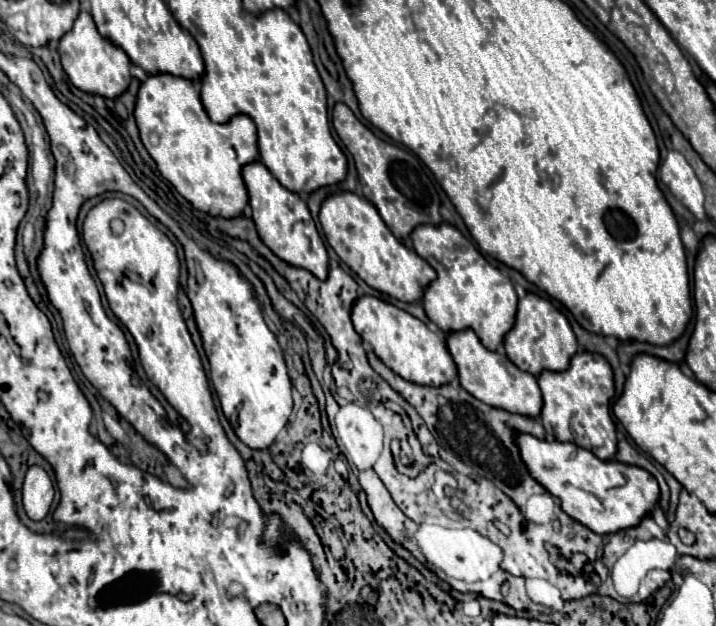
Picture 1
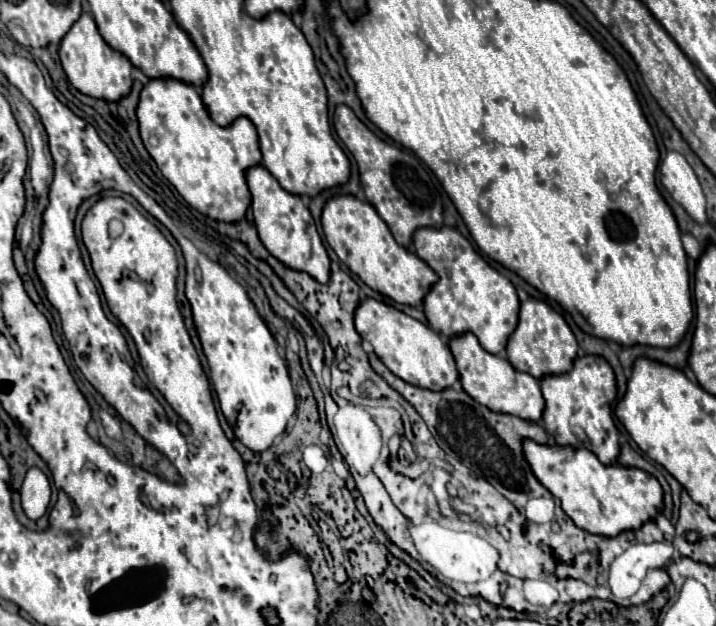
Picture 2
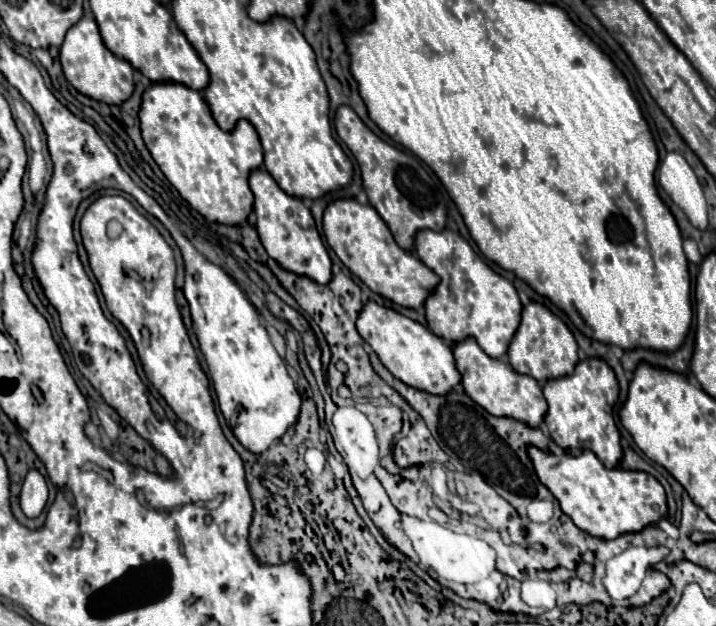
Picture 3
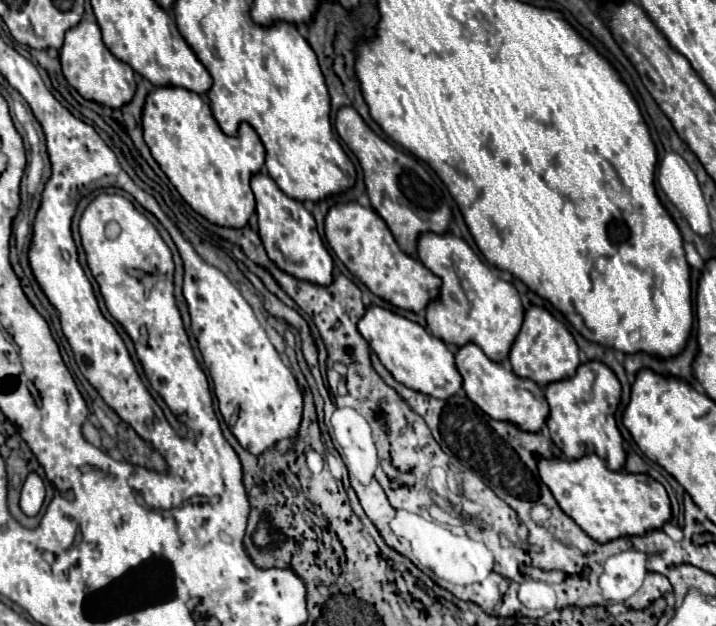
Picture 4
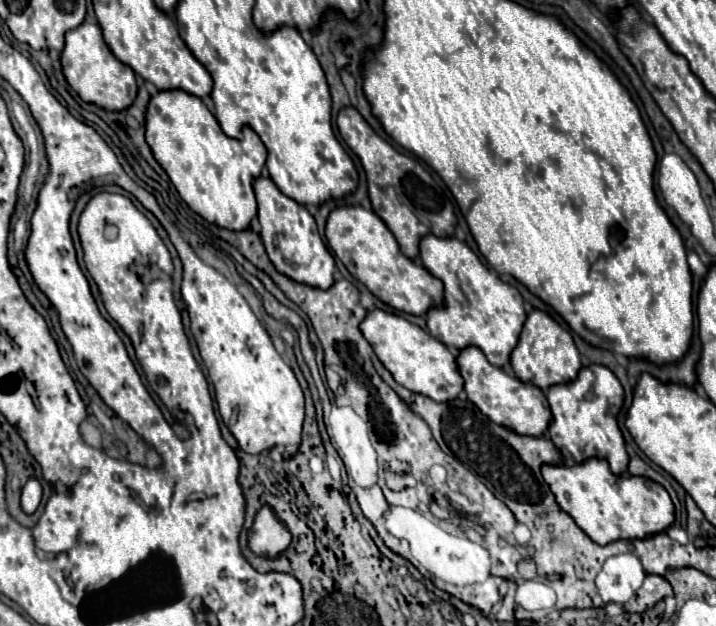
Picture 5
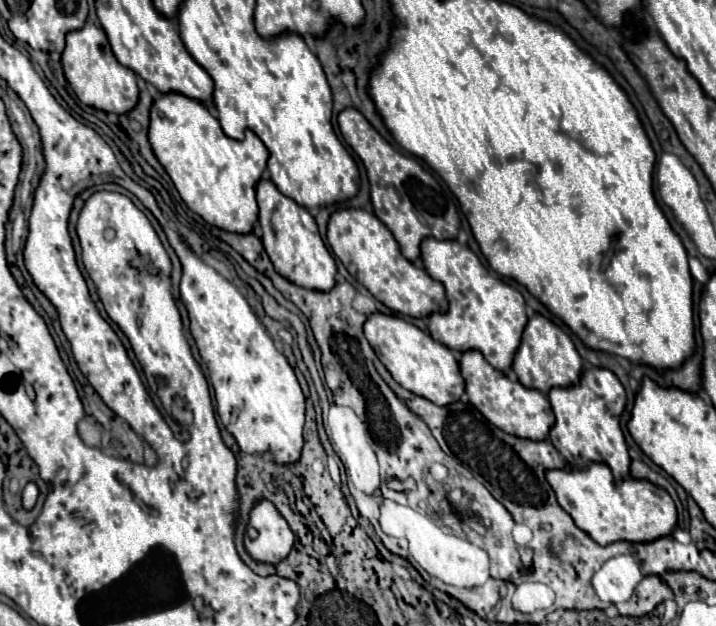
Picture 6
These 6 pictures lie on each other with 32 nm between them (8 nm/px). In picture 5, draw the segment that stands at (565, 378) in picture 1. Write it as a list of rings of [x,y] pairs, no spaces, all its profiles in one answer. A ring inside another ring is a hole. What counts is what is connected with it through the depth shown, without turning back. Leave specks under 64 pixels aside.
[[[602,364],[582,366],[574,380],[552,386],[546,392],[546,398],[552,410],[552,422],[548,426],[550,438],[568,464],[576,464],[590,456],[596,456],[606,460],[614,474],[626,472],[628,454],[616,420],[624,402],[624,390],[610,368]]]

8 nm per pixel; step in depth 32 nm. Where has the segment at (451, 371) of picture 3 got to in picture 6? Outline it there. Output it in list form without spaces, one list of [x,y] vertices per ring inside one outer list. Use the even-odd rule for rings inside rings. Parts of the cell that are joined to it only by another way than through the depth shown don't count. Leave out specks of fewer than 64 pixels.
[[[374,312],[364,322],[364,336],[368,338],[380,362],[388,368],[388,372],[400,386],[404,386],[412,394],[432,400],[438,406],[460,400],[464,392],[464,378],[460,376],[458,360],[444,344],[432,340],[430,334],[422,332],[418,326],[406,322],[400,316]]]

